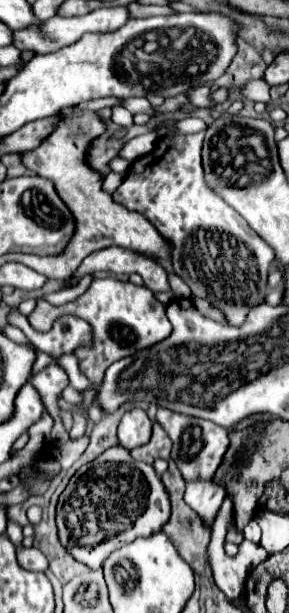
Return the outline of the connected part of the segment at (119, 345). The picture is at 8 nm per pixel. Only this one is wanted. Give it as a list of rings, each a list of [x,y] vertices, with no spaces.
[[[112,277],[94,279],[84,295],[80,295],[76,301],[66,303],[66,305],[52,305],[44,299],[38,299],[38,305],[32,311],[32,315],[28,317],[28,321],[36,331],[48,331],[48,329],[52,329],[56,317],[64,317],[64,315],[82,317],[92,327],[92,339],[90,339],[92,343],[82,345],[74,351],[80,371],[90,381],[90,387],[86,391],[82,391],[82,405],[76,407],[74,427],[70,431],[70,437],[80,437],[80,435],[84,435],[86,425],[88,425],[84,411],[92,405],[92,401],[96,397],[96,387],[102,383],[104,371],[114,361],[120,361],[128,355],[134,355],[136,351],[148,349],[152,345],[160,343],[162,339],[166,339],[172,333],[172,325],[166,317],[166,305],[162,305],[148,287],[138,287],[128,281],[118,281]]]

